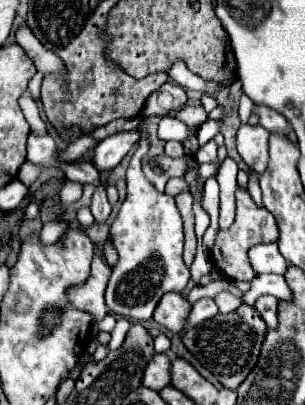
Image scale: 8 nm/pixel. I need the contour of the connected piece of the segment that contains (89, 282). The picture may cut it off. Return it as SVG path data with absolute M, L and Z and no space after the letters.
M94 255L92 275L84 283L80 283L68 291L70 305L90 313L94 327L108 315L104 295L106 295L106 283L110 279L110 271L112 269L106 265L106 261L100 259L98 255Z

